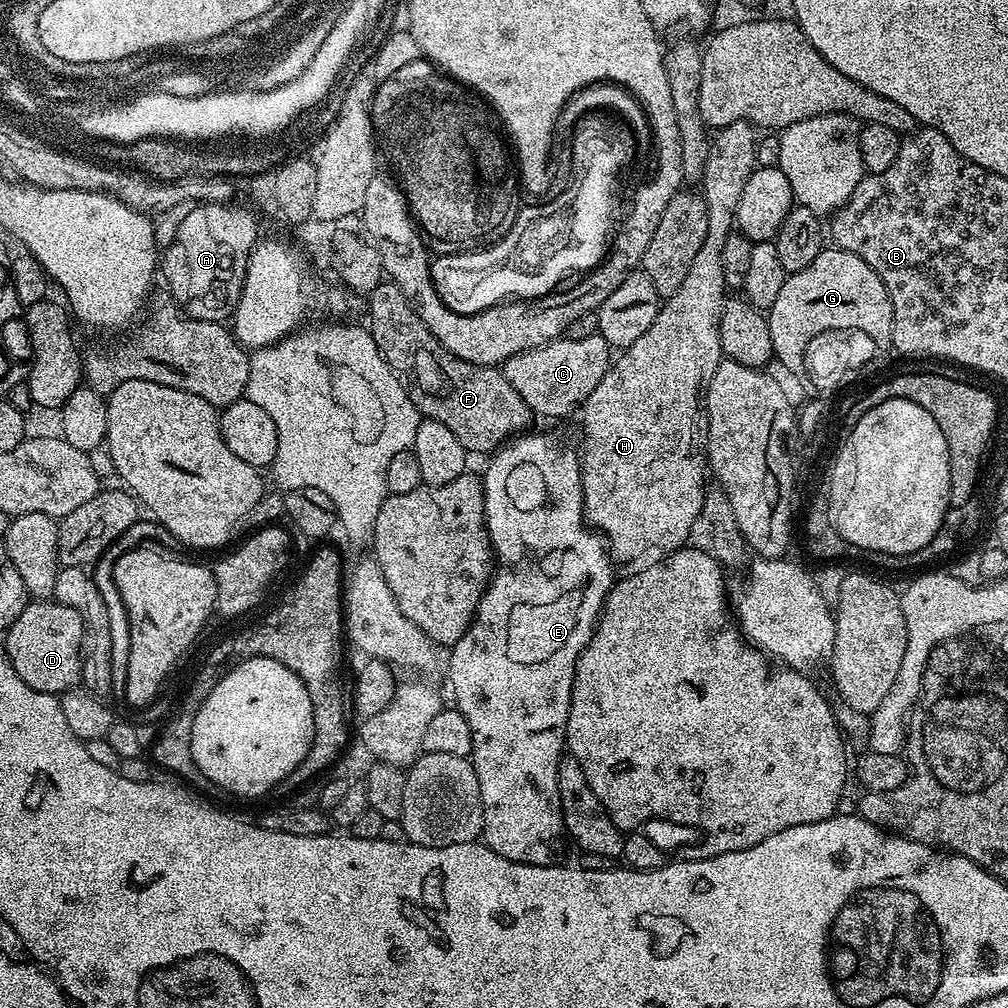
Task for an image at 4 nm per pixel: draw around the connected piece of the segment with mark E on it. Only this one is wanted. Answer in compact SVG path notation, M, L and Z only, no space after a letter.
M520 434L511 442L505 443L491 457L488 469L482 472L484 486L484 525L492 542L494 560L497 565L505 564L505 568L493 575L488 589L485 590L476 618L466 630L466 634L457 644L451 645L452 657L446 660L446 680L452 683L452 692L456 695L455 707L466 718L472 731L471 762L476 771L482 810L484 811L483 843L490 850L502 854L502 858L513 860L519 864L551 864L560 844L560 836L565 835L564 811L560 809L558 794L558 766L566 752L568 734L568 715L572 701L572 687L576 663L582 650L592 640L592 633L598 627L600 613L604 611L604 600L614 585L612 578L613 557L601 533L591 527L584 514L584 478L582 475L582 456L568 444L563 444L556 436L528 436Z

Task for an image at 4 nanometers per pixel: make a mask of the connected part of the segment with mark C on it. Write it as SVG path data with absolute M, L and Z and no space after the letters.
M594 335L590 338L561 338L548 344L520 352L502 364L504 377L522 394L526 406L537 417L568 416L579 409L584 399L602 382L610 367L610 349L606 338Z

